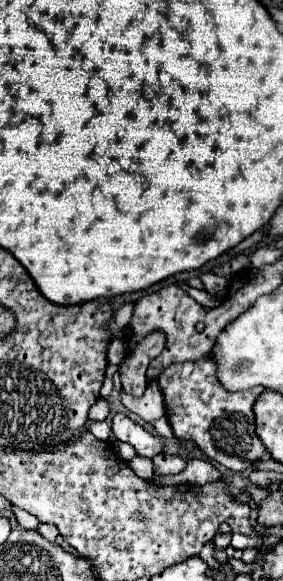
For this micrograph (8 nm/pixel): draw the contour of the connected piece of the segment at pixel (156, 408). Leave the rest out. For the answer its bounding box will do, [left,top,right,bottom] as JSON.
[121,380,165,424]

